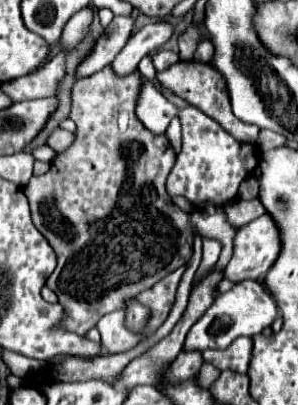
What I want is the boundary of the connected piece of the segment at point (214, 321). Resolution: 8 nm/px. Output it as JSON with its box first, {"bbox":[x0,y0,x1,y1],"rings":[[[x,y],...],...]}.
{"bbox":[184,280,278,350],"rings":[[[244,280],[232,286],[228,292],[220,294],[216,302],[206,310],[206,314],[190,328],[184,350],[206,350],[206,348],[228,348],[240,336],[256,336],[264,328],[272,326],[278,316],[278,306],[274,298],[266,292],[262,282],[258,280]]]}

